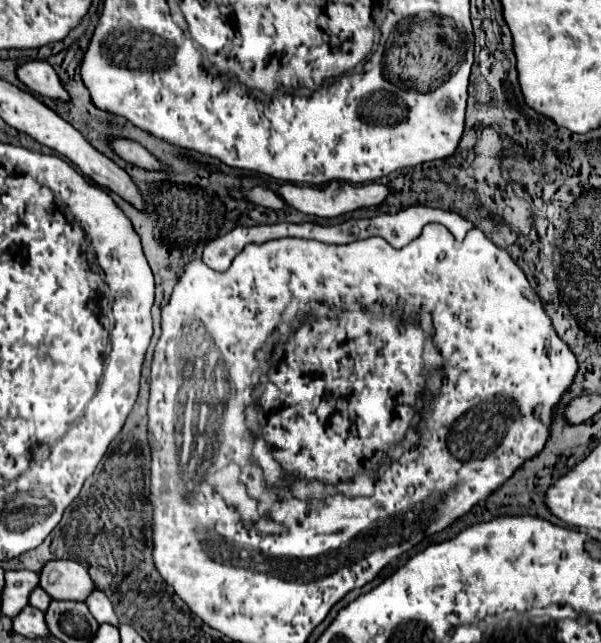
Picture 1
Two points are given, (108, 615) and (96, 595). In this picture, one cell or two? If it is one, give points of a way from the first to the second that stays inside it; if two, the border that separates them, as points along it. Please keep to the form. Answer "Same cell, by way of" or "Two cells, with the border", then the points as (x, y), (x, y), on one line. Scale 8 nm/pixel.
Same cell, by way of (105, 605)

